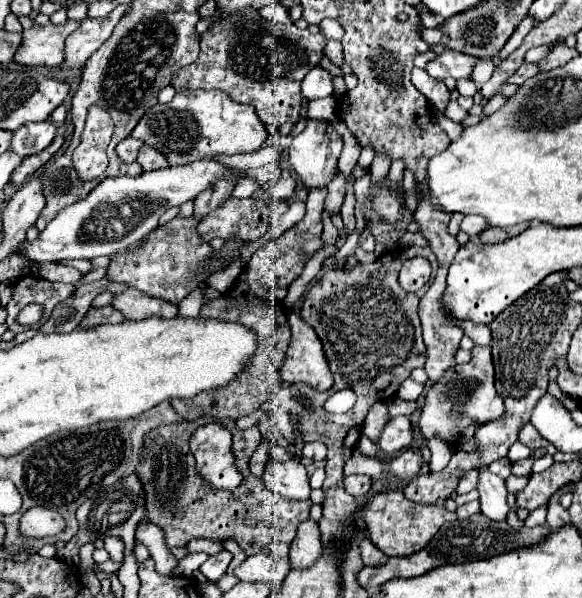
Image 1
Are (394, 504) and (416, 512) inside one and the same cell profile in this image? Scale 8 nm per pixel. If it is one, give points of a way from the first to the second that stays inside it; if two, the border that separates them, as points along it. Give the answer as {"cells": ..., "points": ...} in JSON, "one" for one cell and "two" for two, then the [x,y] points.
{"cells":"one","points":[[404,507]]}

